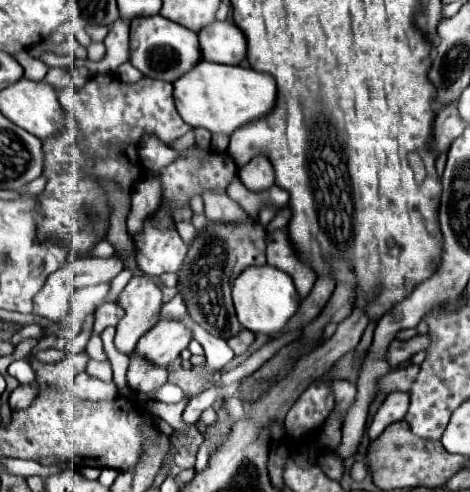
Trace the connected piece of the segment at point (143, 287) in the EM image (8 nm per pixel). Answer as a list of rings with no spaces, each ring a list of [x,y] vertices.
[[[133,276],[118,297],[118,305],[126,311],[118,323],[114,345],[120,353],[130,355],[138,339],[158,321],[162,307],[162,291],[154,279]]]

